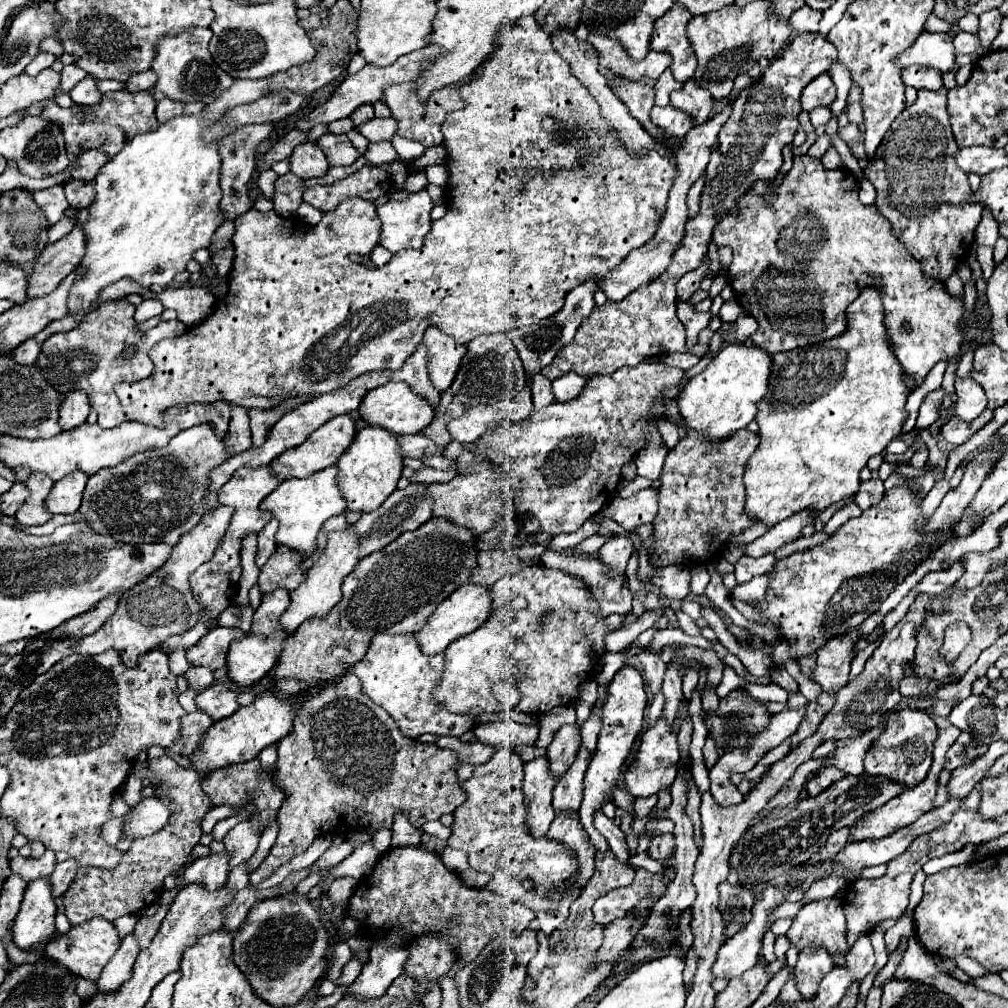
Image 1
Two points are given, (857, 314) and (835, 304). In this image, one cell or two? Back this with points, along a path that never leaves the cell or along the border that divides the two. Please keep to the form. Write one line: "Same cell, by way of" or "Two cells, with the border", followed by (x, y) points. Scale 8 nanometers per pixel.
Two cells, with the border (838, 336), (841, 336), (847, 330), (847, 307), (866, 288)

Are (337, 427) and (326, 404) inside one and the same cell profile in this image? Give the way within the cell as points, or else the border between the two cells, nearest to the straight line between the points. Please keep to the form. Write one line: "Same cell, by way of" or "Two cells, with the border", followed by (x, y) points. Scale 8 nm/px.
Two cells, with the border (269, 465), (282, 452), (302, 444), (314, 430), (320, 428), (328, 420), (344, 414), (350, 415)

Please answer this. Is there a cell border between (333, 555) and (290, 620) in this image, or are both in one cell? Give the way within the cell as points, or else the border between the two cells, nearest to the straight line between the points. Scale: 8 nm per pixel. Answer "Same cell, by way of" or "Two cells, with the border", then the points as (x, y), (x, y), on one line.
Same cell, by way of (315, 588)

